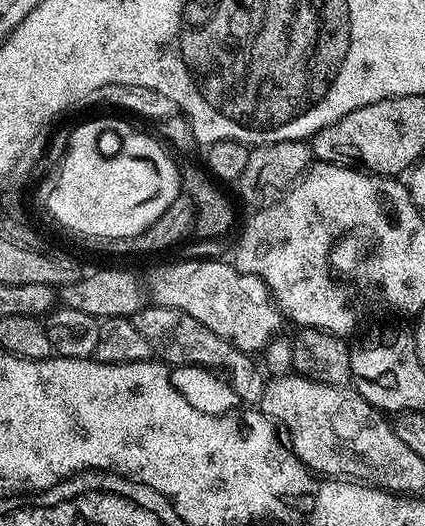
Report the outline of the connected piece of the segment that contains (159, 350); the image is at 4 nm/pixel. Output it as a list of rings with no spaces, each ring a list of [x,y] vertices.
[[[147,303],[135,314],[133,320],[137,331],[141,331],[141,336],[148,341],[152,354],[158,360],[171,367],[200,365],[202,368],[216,370],[230,381],[233,391],[244,406],[258,406],[263,394],[265,373],[252,354],[242,353],[240,349],[233,347],[233,343],[221,339],[221,335],[215,334],[214,331],[209,331],[205,323],[197,323],[193,315],[185,315],[185,311],[177,311],[173,307]]]

